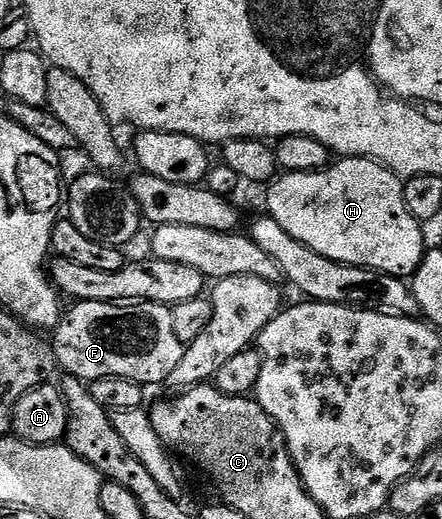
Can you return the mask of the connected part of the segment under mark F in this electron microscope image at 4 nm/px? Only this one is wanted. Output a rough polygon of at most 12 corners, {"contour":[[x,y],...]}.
{"contour":[[78,301],[53,328],[77,379],[165,384],[184,344],[165,303]]}

